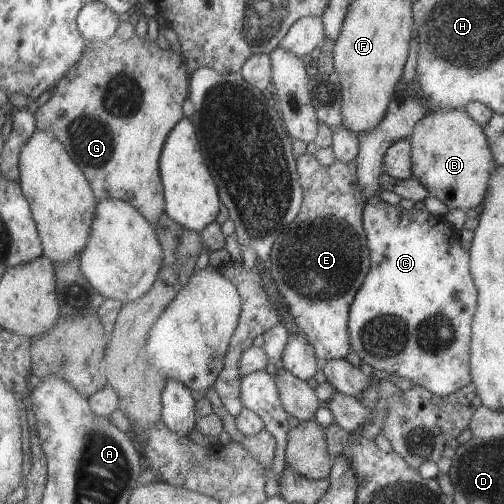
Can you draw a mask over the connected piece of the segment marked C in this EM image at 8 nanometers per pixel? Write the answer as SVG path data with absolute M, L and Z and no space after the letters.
M379 195L371 196L363 210L363 225L367 234L367 245L371 254L371 267L358 289L349 310L348 328L351 350L361 358L362 363L369 364L380 372L390 372L396 376L409 378L414 384L426 387L439 397L448 396L471 383L471 322L477 309L477 288L471 277L470 253L460 245L459 233L442 222L442 216L435 217L431 213L418 209L404 209L400 205L390 205Z

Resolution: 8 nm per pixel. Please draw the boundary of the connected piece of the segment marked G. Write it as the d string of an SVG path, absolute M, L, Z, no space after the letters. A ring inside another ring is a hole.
M135 33L127 40L112 35L92 44L85 40L82 56L51 86L49 100L37 108L36 127L52 131L64 145L88 179L98 201L105 198L126 201L154 225L165 212L166 204L159 175L159 156L170 129L184 117L182 104L189 96L190 73L177 50L160 48L148 35L141 38Z

